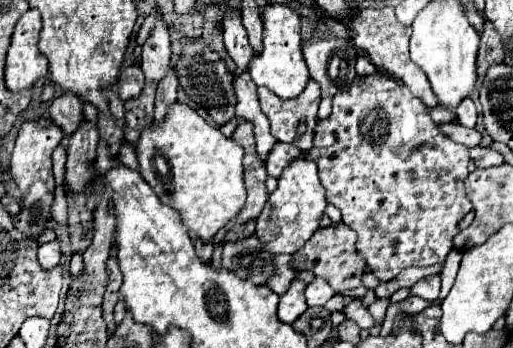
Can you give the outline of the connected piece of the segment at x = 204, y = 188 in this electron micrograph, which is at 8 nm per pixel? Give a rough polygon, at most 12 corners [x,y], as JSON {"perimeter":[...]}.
{"perimeter":[[186,103],[142,129],[140,175],[210,241],[244,207],[244,149]]}

